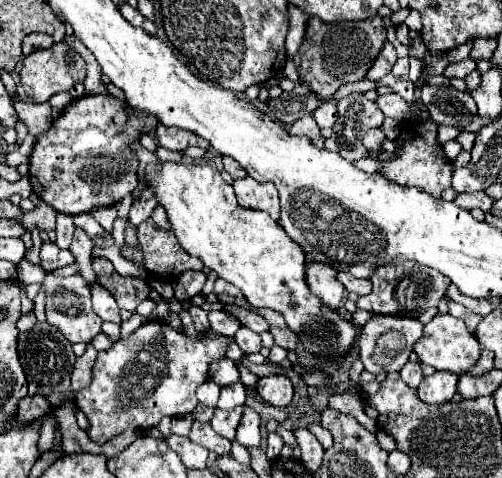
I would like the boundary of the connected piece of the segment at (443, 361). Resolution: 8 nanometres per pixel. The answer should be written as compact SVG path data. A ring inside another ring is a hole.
M438 313L430 323L424 325L424 335L414 343L414 353L418 355L420 363L432 365L438 371L452 371L452 373L470 373L480 357L480 343L470 335L462 319L456 319L452 315Z

